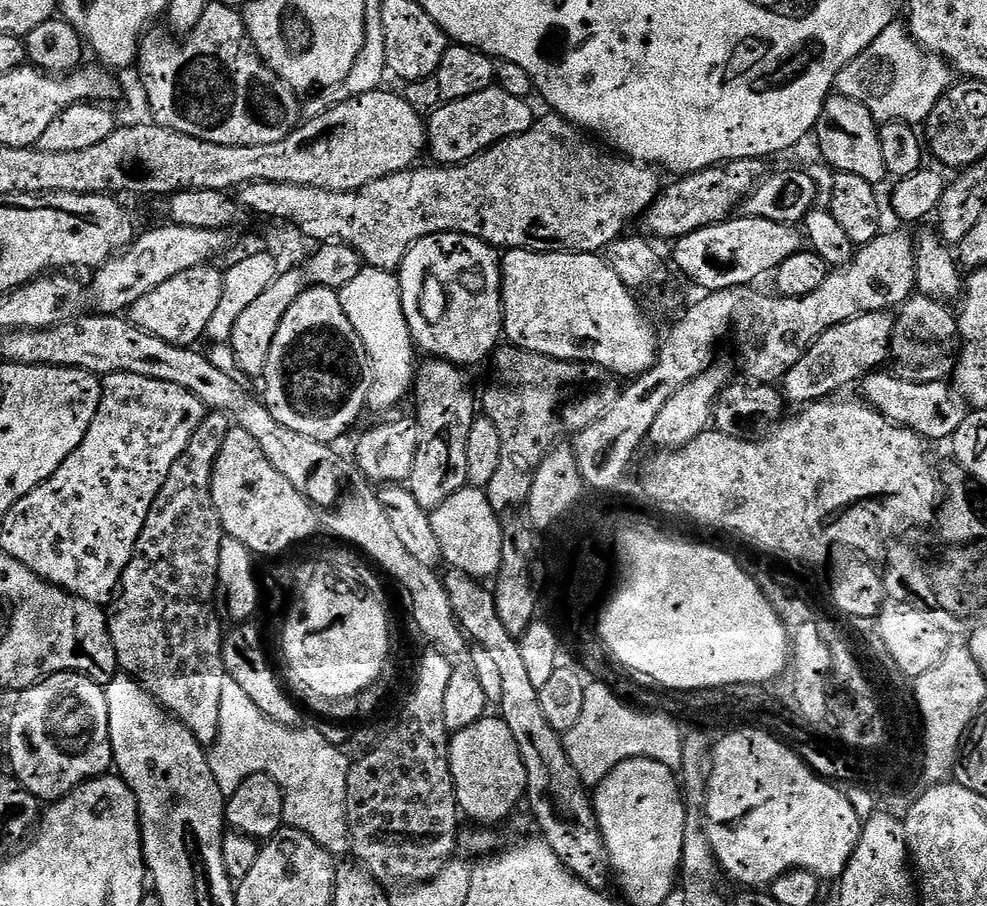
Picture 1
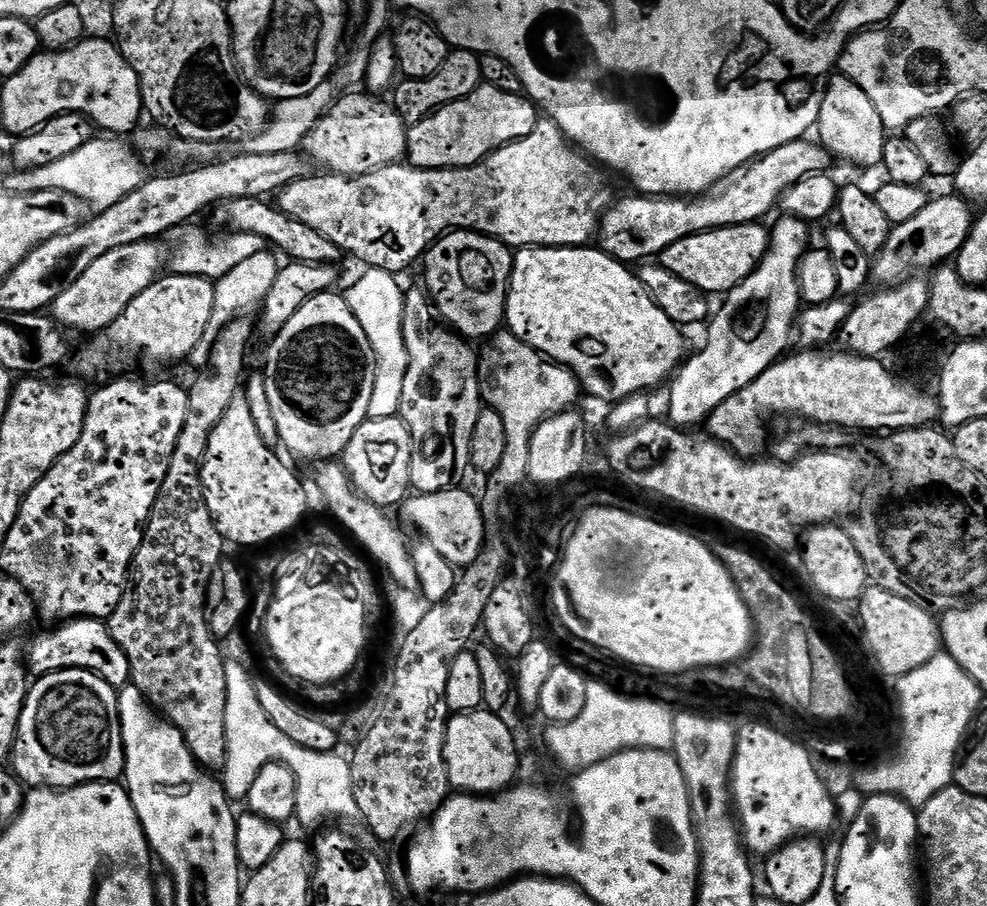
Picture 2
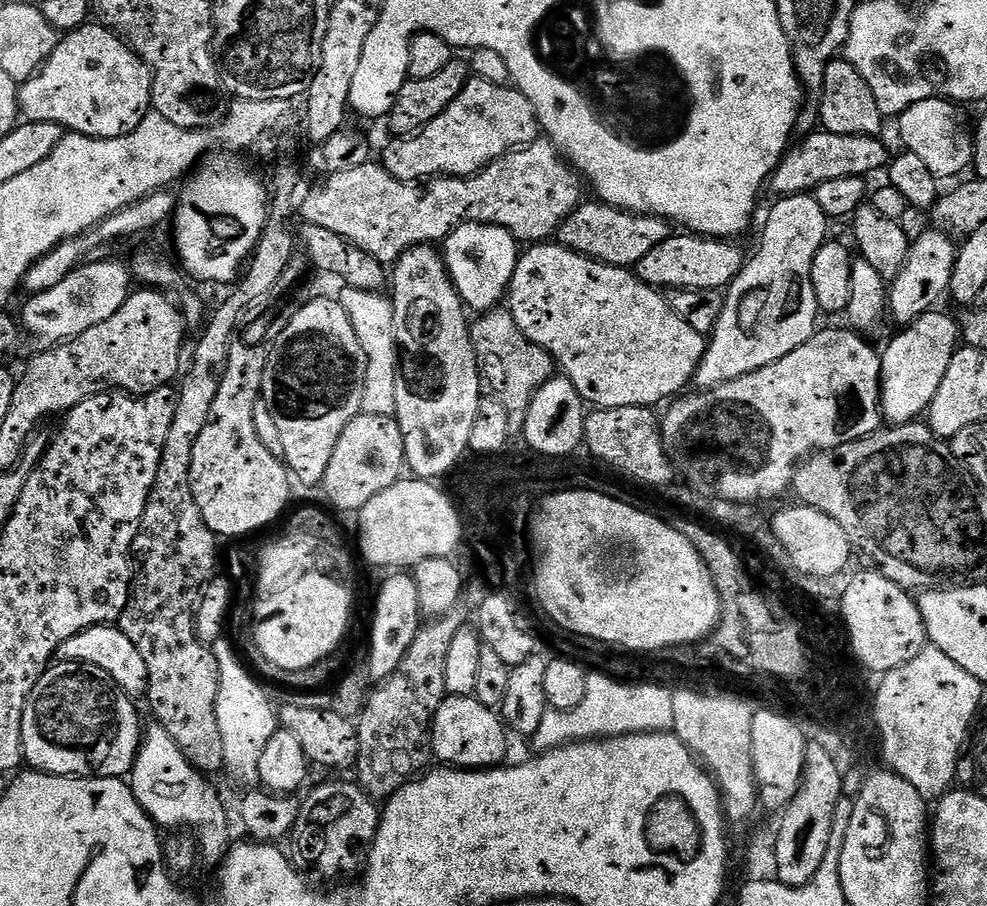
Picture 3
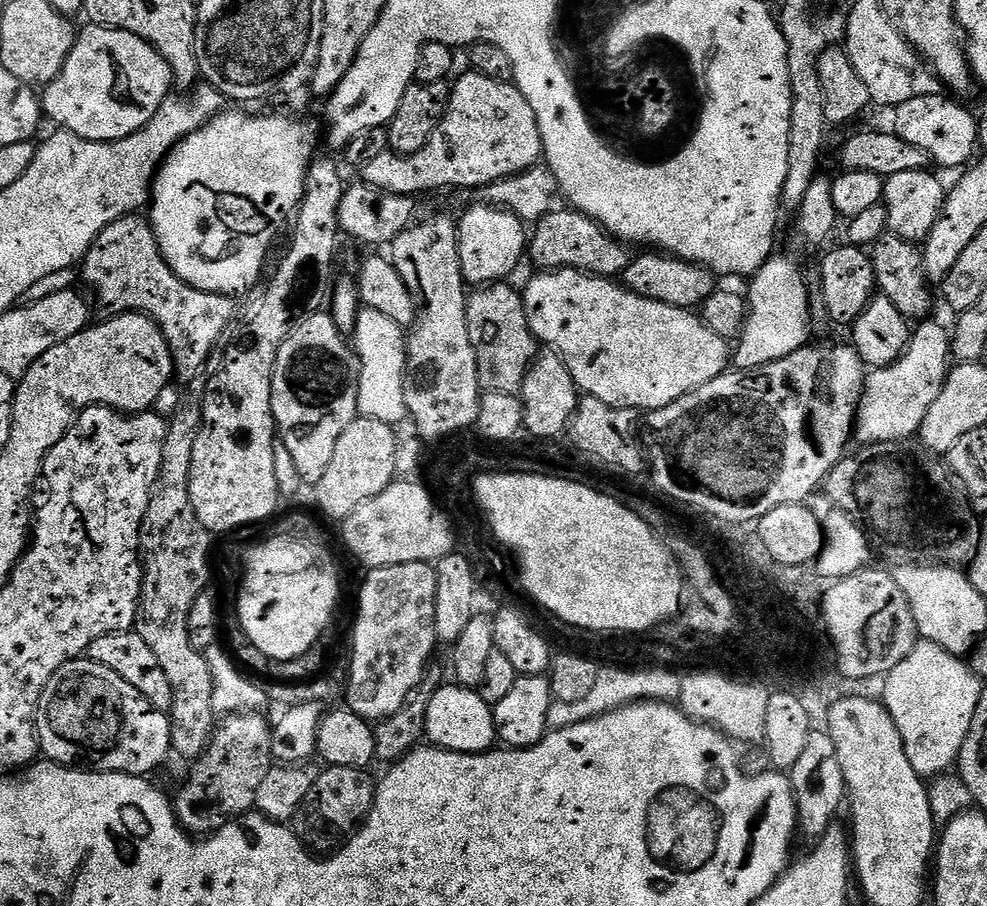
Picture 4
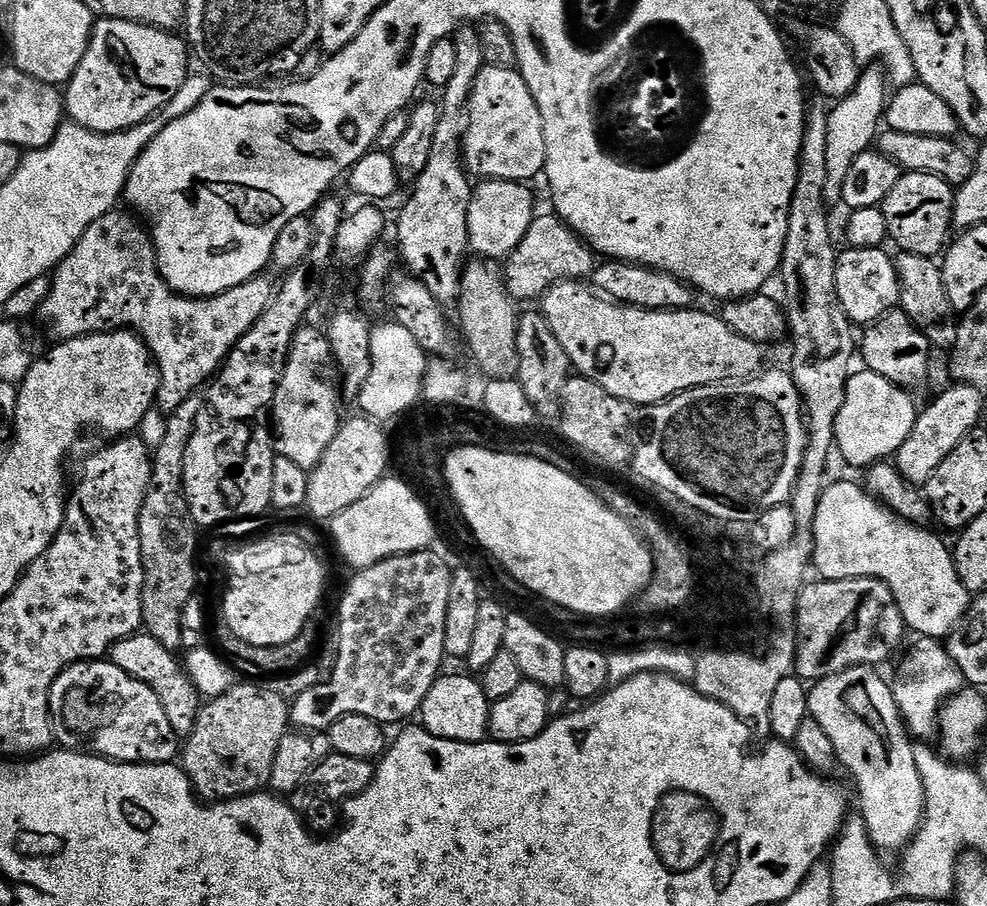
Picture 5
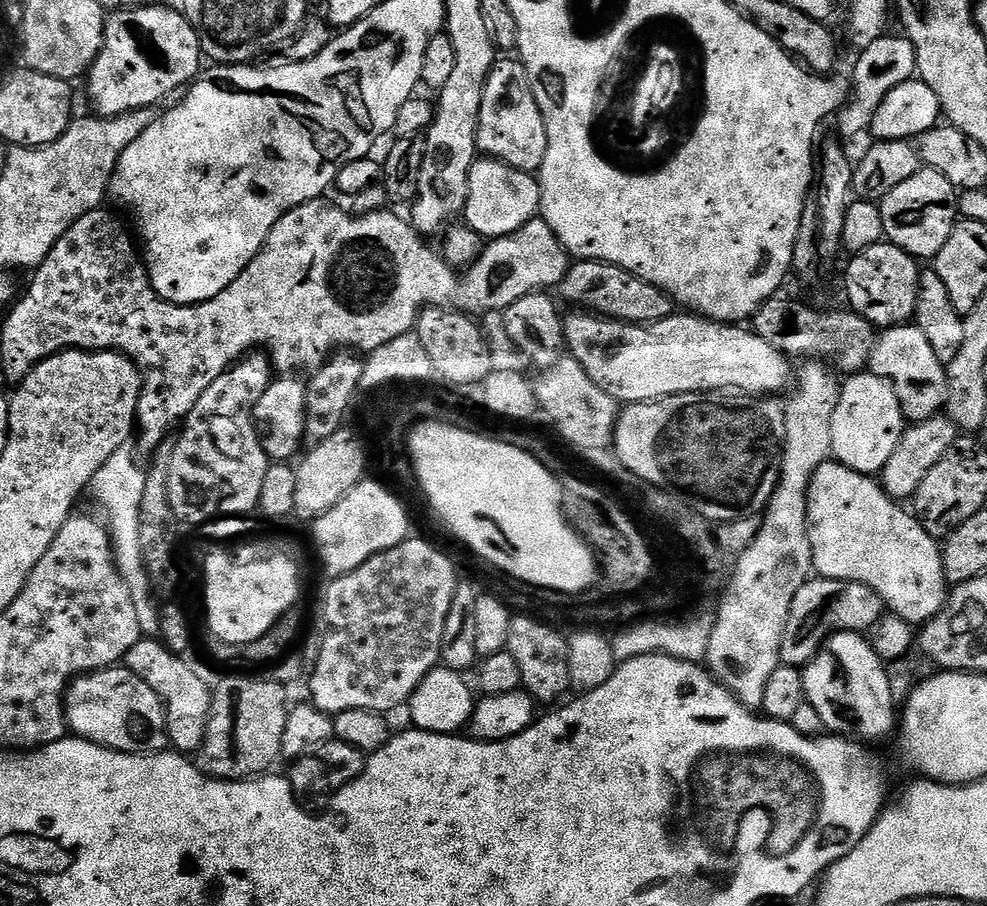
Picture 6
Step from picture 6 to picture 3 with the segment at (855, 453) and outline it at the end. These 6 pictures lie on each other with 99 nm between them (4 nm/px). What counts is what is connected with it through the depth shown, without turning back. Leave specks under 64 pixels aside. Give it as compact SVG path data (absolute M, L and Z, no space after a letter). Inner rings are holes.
M933 310L926 314L922 314L912 324L907 325L903 330L897 331L900 333L889 342L888 349L883 349L880 357L880 410L883 419L887 421L889 425L895 426L898 424L910 424L919 421L931 406L934 394L938 394L938 386L942 386L942 378L946 378L946 370L950 370L950 362L954 358L954 354L958 347L958 324L955 319L951 320L946 313L940 311L941 310Z

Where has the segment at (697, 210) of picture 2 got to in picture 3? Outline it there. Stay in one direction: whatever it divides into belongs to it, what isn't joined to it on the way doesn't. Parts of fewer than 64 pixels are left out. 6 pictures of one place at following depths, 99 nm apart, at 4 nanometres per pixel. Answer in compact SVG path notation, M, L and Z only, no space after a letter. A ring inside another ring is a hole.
M813 130L803 137L800 145L793 147L781 160L775 172L772 173L770 188L776 191L777 197L799 196L811 193L822 182L834 182L834 178L854 178L855 176L871 177L871 172L883 173L890 163L888 148L880 136L851 136L850 134L834 134L823 130ZM603 202L595 203L580 203L561 222L558 233L558 243L561 248L568 248L571 252L578 253L579 256L598 261L599 264L609 264L615 268L632 270L635 269L638 262L642 262L642 258L646 258L646 254L650 254L650 250L654 250L654 246L658 246L661 242L666 242L666 238L670 234L669 221L660 220L656 216L640 216L636 212L623 212L622 209Z

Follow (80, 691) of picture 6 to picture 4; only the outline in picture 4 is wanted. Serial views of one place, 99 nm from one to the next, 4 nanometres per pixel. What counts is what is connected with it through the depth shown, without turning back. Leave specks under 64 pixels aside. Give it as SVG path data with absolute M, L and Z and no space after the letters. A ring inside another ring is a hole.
M81 658L62 666L62 670L58 670L58 674L54 674L54 678L50 678L36 711L36 738L40 742L43 759L53 764L65 764L68 768L83 768L93 772L121 772L122 774L148 778L153 775L151 772L155 768L163 766L164 759L172 752L172 721L169 713L150 706L150 702L146 702L146 698L142 698L142 694L138 694L138 690L134 690L134 686L130 686L130 682L126 682L126 678L114 674L114 670L110 670L98 662Z

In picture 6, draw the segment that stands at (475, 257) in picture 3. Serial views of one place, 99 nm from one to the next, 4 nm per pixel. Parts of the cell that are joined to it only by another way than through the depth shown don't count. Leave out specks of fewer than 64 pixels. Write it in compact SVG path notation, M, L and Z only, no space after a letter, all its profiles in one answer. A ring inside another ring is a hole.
M478 158L470 166L470 190L462 213L463 223L485 238L514 234L540 211L540 182L533 173L520 172L501 160Z

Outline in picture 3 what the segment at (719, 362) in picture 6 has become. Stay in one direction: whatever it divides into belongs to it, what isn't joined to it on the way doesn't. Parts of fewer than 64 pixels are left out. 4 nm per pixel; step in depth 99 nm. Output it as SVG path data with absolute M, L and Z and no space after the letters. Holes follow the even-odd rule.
M540 242L529 248L532 249L516 261L506 293L507 307L522 334L542 346L559 367L560 364L564 367L563 375L574 382L585 402L596 408L652 408L671 401L687 389L684 388L687 384L693 383L704 357L705 337L682 322L657 289L641 282L635 271L599 264L561 248L556 242Z

